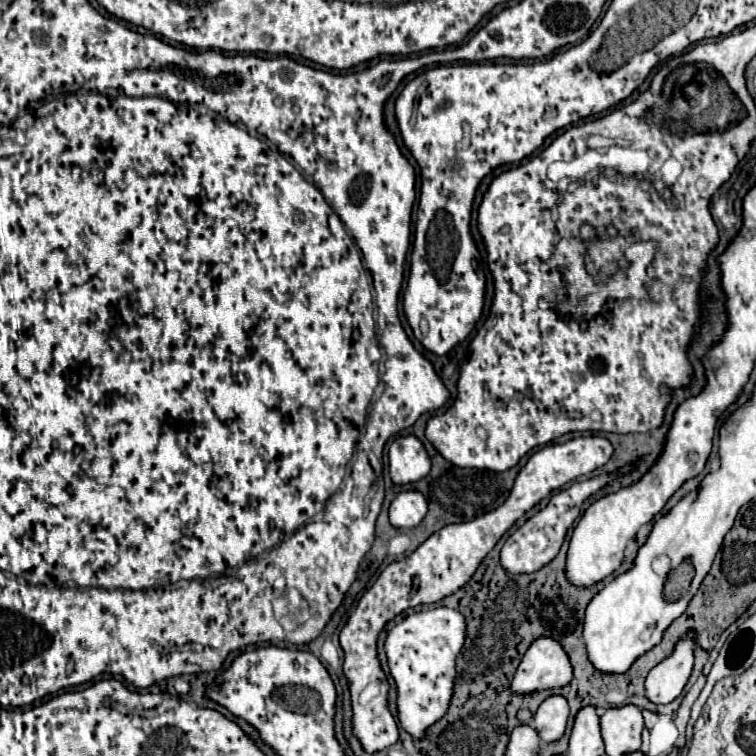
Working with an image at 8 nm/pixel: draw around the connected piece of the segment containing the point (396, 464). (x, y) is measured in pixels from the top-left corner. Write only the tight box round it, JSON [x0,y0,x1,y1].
[389,435,431,483]

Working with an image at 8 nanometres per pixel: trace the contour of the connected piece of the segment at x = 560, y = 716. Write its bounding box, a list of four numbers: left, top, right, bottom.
[533,695,569,741]

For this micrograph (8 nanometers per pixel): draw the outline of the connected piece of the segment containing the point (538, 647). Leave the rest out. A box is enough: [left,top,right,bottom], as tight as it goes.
[511,635,571,693]

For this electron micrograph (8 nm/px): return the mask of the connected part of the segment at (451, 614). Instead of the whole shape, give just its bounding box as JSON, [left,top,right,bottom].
[385,607,465,737]

